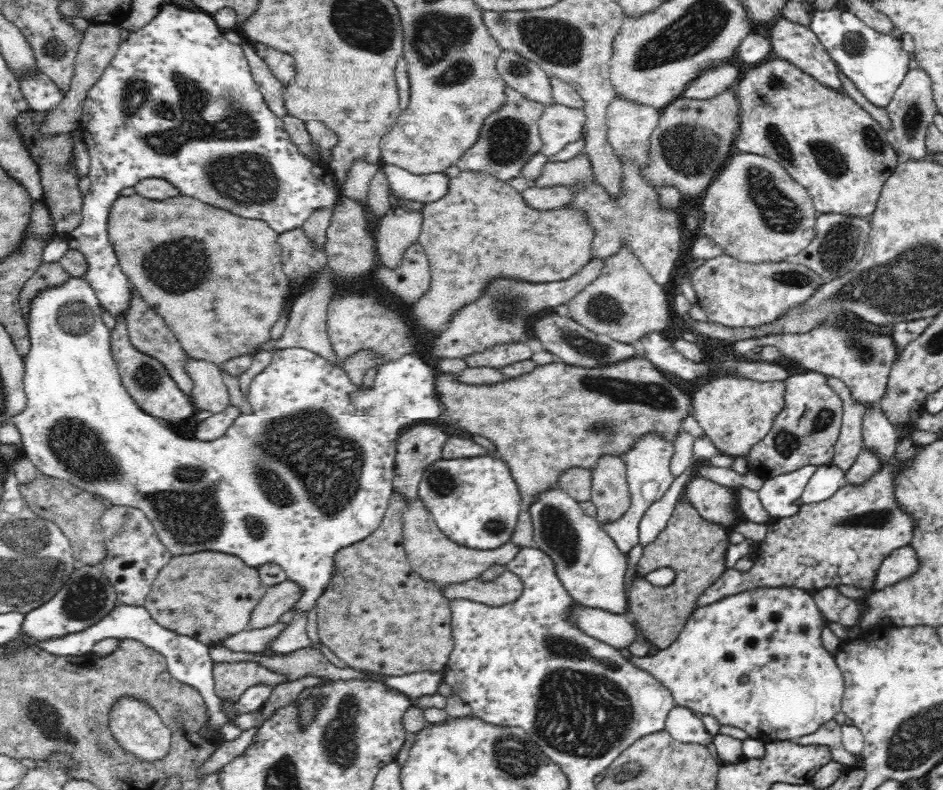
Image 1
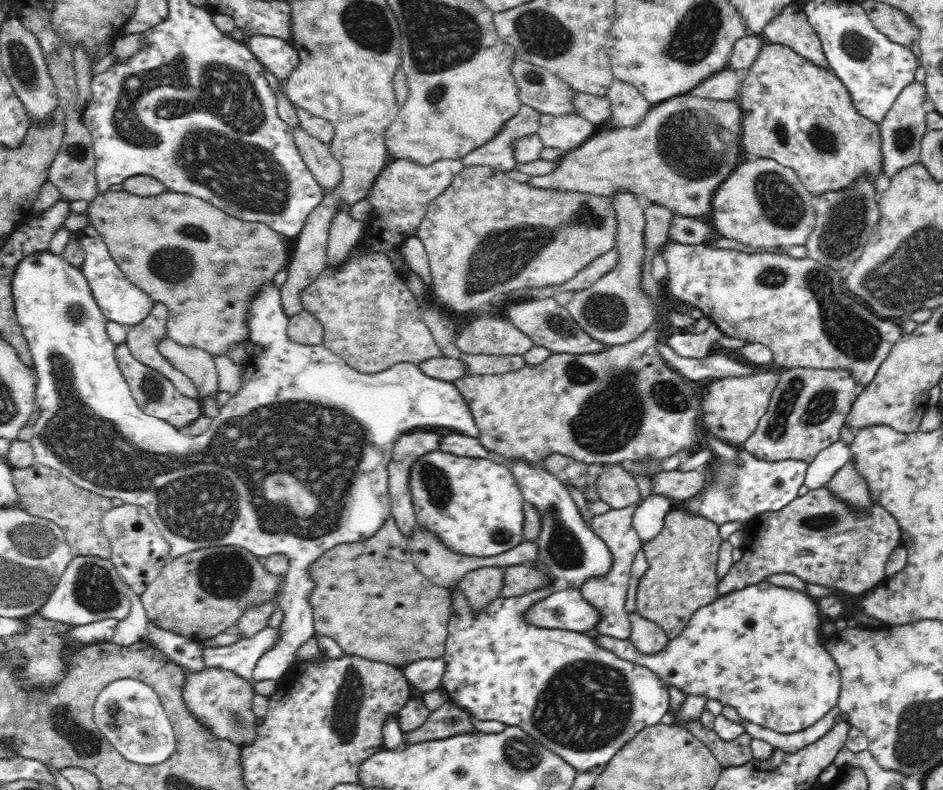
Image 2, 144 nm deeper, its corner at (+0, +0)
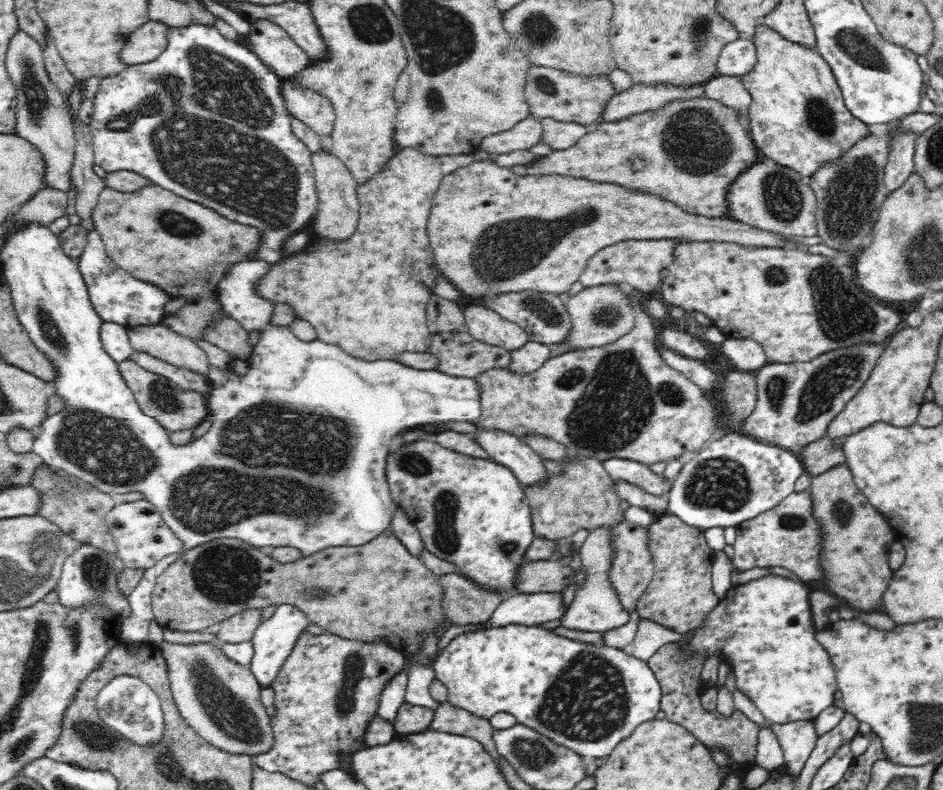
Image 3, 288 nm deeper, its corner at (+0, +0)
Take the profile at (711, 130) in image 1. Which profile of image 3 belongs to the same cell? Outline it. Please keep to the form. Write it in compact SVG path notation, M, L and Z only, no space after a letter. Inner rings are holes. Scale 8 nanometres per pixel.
M692 98L692 100L678 100L666 104L662 110L644 112L630 116L620 122L602 122L602 128L596 132L588 132L580 142L568 150L550 152L536 162L532 162L526 170L528 176L572 176L572 178L586 178L594 182L608 182L620 184L632 190L650 192L662 196L664 200L680 206L692 216L704 218L724 218L728 216L728 188L732 182L744 174L750 166L766 160L762 152L754 146L750 138L750 130L746 130L738 122L736 110L720 104L718 100L708 98Z

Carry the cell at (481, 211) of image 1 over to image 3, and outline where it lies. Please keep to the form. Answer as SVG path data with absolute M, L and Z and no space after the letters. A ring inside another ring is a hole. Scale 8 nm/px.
M492 160L472 162L466 168L442 178L442 184L434 196L434 208L428 220L428 240L434 252L436 264L442 274L462 292L464 298L496 296L504 292L546 292L562 294L570 292L572 284L580 280L588 260L596 252L620 244L624 240L688 240L688 242L726 242L742 244L748 248L786 248L808 252L810 246L790 240L790 236L760 230L740 220L704 218L692 216L680 206L664 200L662 196L632 190L620 184L594 182L572 176L520 176L512 168L502 168Z

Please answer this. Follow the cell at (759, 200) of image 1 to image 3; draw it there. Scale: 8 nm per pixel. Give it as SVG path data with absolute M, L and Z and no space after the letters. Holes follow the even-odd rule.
M762 160L740 174L728 188L728 216L742 224L784 234L784 236L818 236L818 198L816 192L800 180L802 174L774 160Z

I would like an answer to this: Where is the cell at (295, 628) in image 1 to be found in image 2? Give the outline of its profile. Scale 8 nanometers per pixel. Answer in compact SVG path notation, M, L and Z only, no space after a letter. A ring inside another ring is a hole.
M264 628L258 634L254 634L254 638L238 640L238 642L218 646L218 648L204 648L202 658L204 658L206 666L218 666L218 668L236 672L238 676L246 678L252 684L256 694L270 698L278 690L278 682L276 680L258 680L254 676L254 668L256 668L258 660L262 658L262 654L276 644L276 640L278 640L276 628Z

